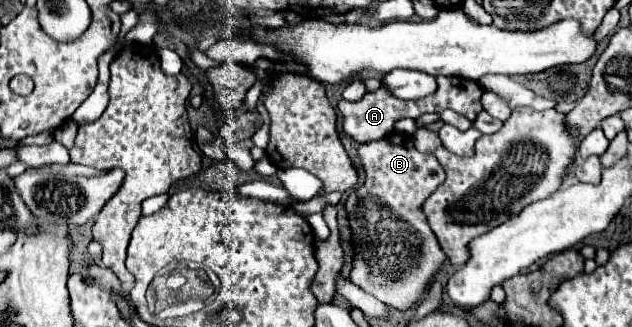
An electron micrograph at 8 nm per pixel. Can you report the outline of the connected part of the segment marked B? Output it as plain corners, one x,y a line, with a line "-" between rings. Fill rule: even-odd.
399,132
375,142
359,144
357,154
365,170
365,182
363,186
357,188
361,204
357,204
357,208
349,208
347,214
347,222
351,228
351,246
353,246
353,268
349,280
355,286
363,288
367,294
373,294
377,300
389,304
391,308
409,310
419,304
423,292
431,284
431,278
443,268
445,262
445,254
439,248
437,238
431,232
427,218
421,210
423,200
429,198
439,184
443,184
445,170
431,152
419,152
415,148
413,136

